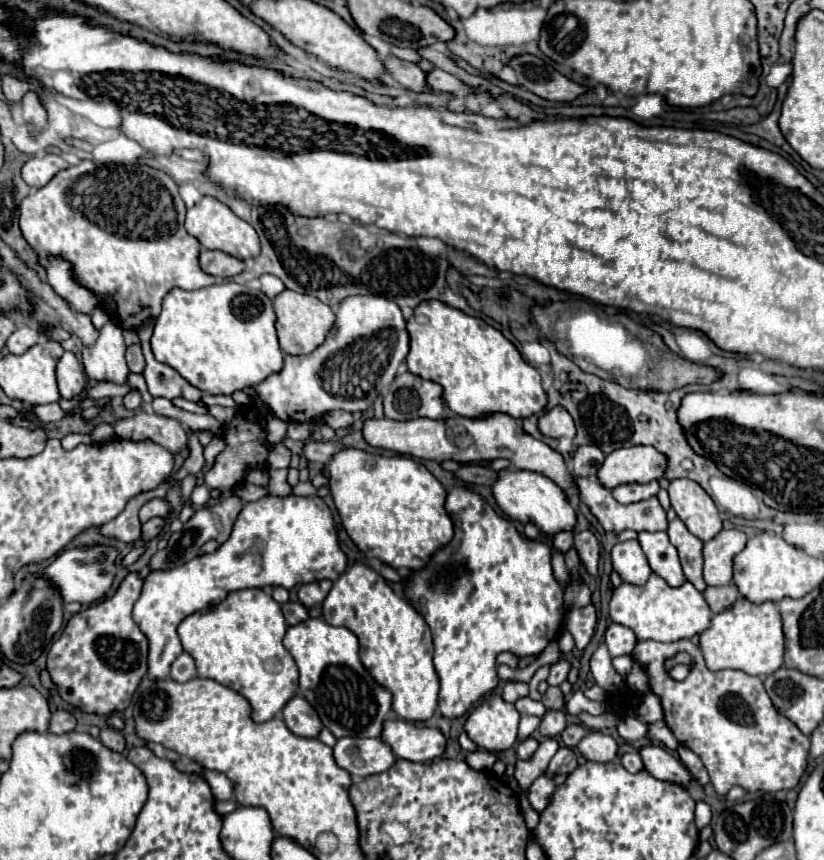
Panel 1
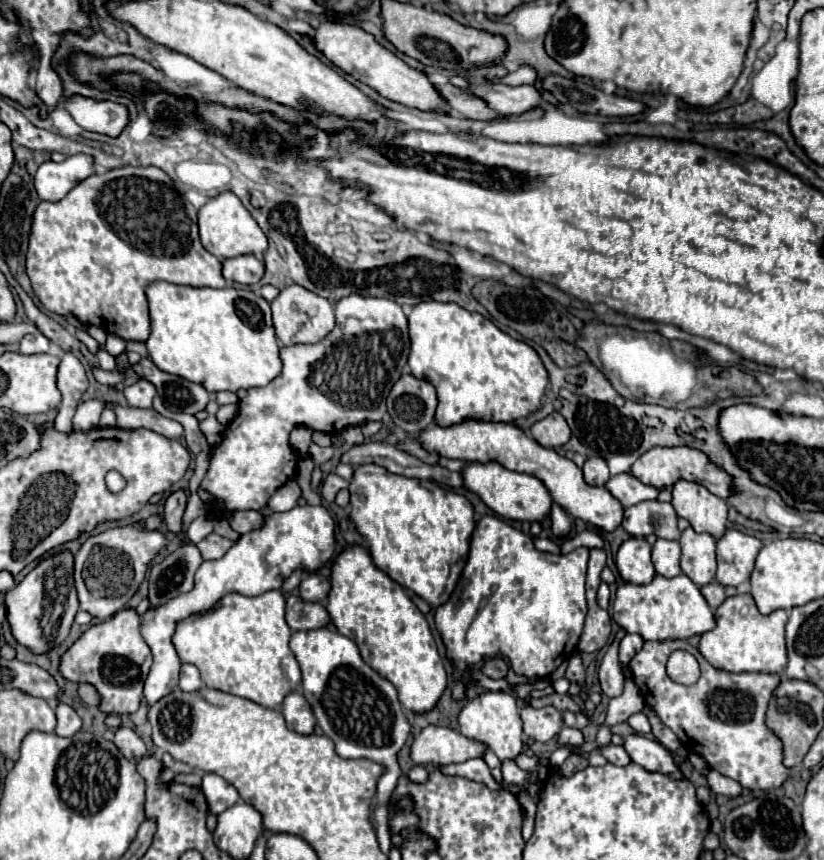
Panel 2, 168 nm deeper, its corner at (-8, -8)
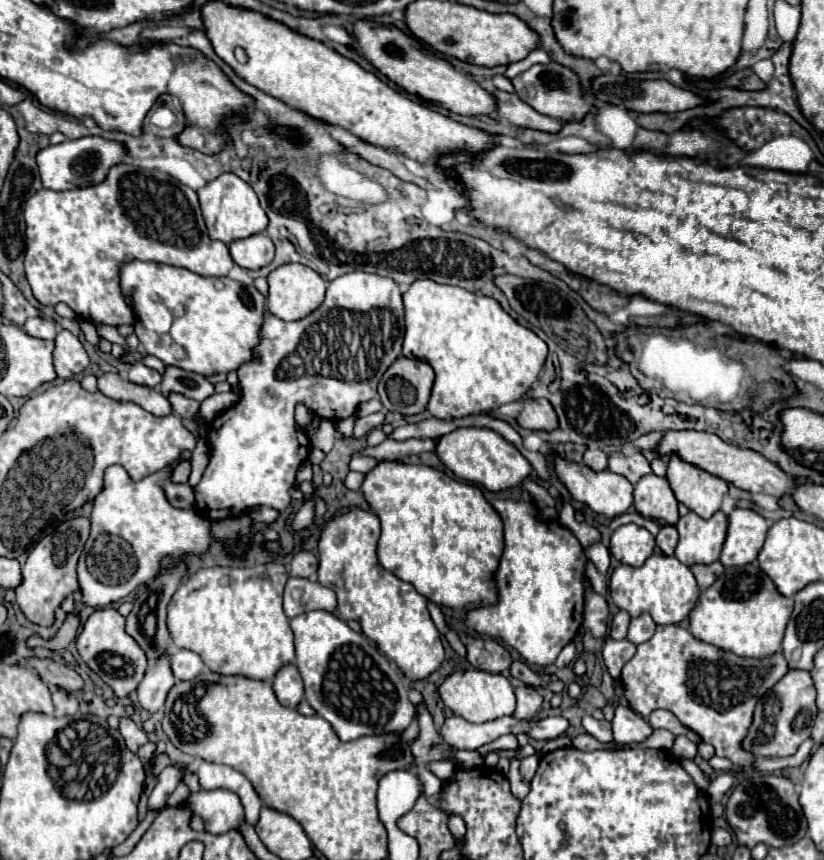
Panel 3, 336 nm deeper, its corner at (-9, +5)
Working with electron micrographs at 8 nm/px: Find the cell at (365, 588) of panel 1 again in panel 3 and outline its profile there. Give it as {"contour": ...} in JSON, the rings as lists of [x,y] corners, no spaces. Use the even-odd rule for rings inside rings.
{"contour":[[[352,509],[326,523],[318,539],[318,583],[336,593],[342,619],[356,619],[362,633],[374,641],[410,681],[420,681],[432,675],[444,661],[440,633],[426,609],[426,597],[380,565],[376,557],[378,537],[380,521],[370,511]]]}

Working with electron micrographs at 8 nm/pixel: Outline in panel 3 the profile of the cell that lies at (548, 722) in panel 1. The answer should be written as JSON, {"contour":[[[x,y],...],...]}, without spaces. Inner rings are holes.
{"contour":[[[522,685],[516,689],[516,711],[514,717],[522,719],[522,721],[530,721],[536,717],[536,713],[542,709],[544,697],[528,685]]]}

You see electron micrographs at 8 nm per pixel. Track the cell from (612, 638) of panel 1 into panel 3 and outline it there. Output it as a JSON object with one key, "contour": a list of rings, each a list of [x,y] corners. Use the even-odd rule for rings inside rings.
{"contour":[[[640,615],[636,619],[630,621],[630,629],[628,629],[628,641],[632,641],[634,645],[640,645],[644,641],[648,641],[654,635],[656,623],[652,621],[650,615]]]}

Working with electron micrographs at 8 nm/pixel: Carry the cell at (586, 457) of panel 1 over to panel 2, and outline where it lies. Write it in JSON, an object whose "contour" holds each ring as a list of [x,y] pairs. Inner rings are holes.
{"contour":[[[589,458],[583,466],[583,474],[585,482],[591,486],[605,486],[605,482],[609,480],[609,468],[603,458]]]}

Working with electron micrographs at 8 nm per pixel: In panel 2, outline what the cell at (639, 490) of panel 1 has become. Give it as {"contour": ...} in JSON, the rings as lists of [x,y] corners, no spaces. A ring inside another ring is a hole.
{"contour":[[[617,474],[617,476],[611,476],[611,480],[605,484],[605,488],[621,500],[623,506],[633,506],[637,502],[643,502],[643,500],[655,500],[659,490],[649,486],[649,484],[643,484],[639,478],[635,478],[633,474]]]}

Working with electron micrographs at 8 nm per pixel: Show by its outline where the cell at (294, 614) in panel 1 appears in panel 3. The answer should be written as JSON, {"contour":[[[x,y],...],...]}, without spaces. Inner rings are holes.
{"contour":[[[290,577],[284,591],[284,613],[292,619],[300,613],[308,613],[310,609],[334,611],[336,609],[334,591],[320,585],[314,579]]]}

